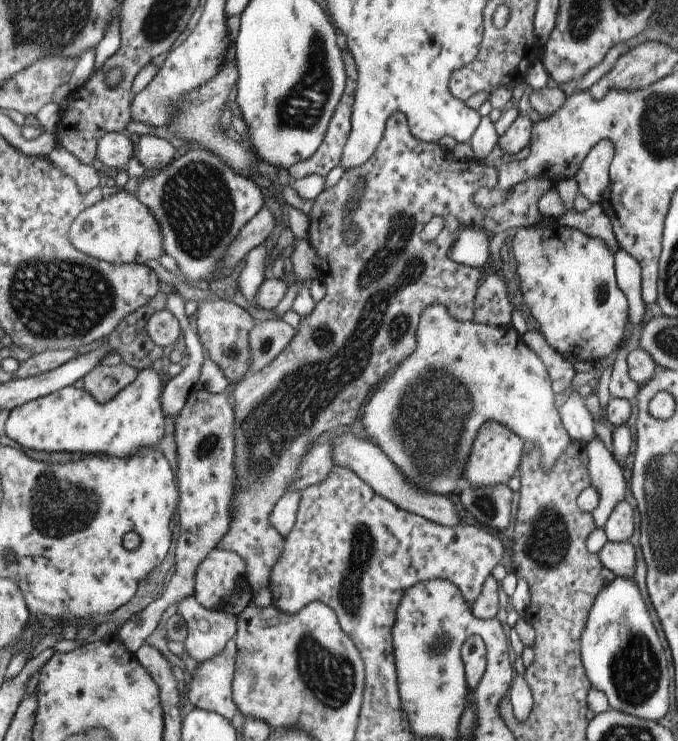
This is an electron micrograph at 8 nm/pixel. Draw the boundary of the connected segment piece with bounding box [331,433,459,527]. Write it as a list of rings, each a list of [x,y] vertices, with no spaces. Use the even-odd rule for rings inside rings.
[[[347,433],[333,439],[331,446],[332,459],[337,466],[352,470],[373,492],[390,500],[394,505],[440,525],[450,527],[459,523],[453,505],[445,495],[427,489],[423,490],[415,483],[408,481],[408,478],[398,469],[398,466],[393,465],[377,445],[370,444],[365,439],[359,439],[351,433]]]

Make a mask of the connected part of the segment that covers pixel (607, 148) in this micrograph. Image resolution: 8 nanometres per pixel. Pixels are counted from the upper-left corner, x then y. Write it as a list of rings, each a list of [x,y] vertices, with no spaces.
[[[608,138],[598,140],[573,177],[578,184],[578,192],[595,203],[600,202],[602,192],[609,185],[608,168],[613,153],[614,148]]]

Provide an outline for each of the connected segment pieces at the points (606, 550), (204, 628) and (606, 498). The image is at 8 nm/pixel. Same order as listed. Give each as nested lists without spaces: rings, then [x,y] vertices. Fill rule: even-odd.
[[[606,541],[597,554],[601,564],[615,577],[632,580],[635,572],[635,553],[630,542]]]
[[[193,595],[185,597],[176,604],[177,614],[185,621],[186,635],[183,638],[184,650],[198,663],[215,656],[229,639],[234,638],[236,617],[224,610],[207,610],[203,608]]]
[[[596,436],[586,442],[584,451],[588,460],[586,469],[590,486],[598,494],[597,506],[590,515],[594,526],[602,528],[613,507],[624,499],[625,480],[621,475],[622,468]]]

